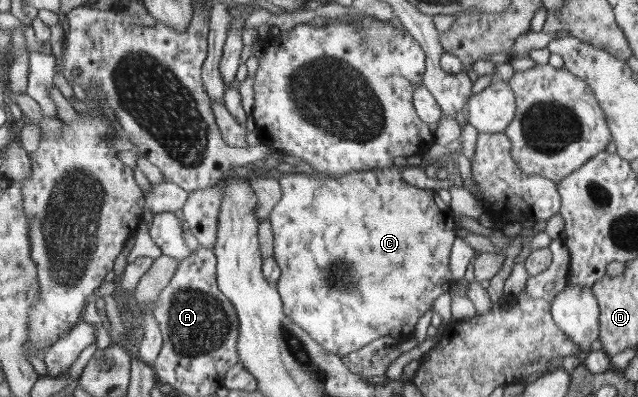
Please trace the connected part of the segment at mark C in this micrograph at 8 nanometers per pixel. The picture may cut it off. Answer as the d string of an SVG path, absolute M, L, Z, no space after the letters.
M393 166L385 169L361 170L360 172L351 172L346 176L326 179L314 179L310 175L298 173L298 175L284 175L282 181L279 181L283 189L283 196L275 205L269 221L273 225L275 234L274 256L281 267L281 278L277 283L277 288L283 297L284 313L288 314L316 341L319 341L324 349L340 354L342 357L353 351L358 351L382 337L394 336L403 340L412 336L420 317L432 309L432 305L440 297L440 293L449 293L454 283L451 253L455 241L459 238L458 227L454 220L456 213L450 205L448 206L440 200L435 190L420 189L420 187L406 183L402 177L402 170L401 167Z

